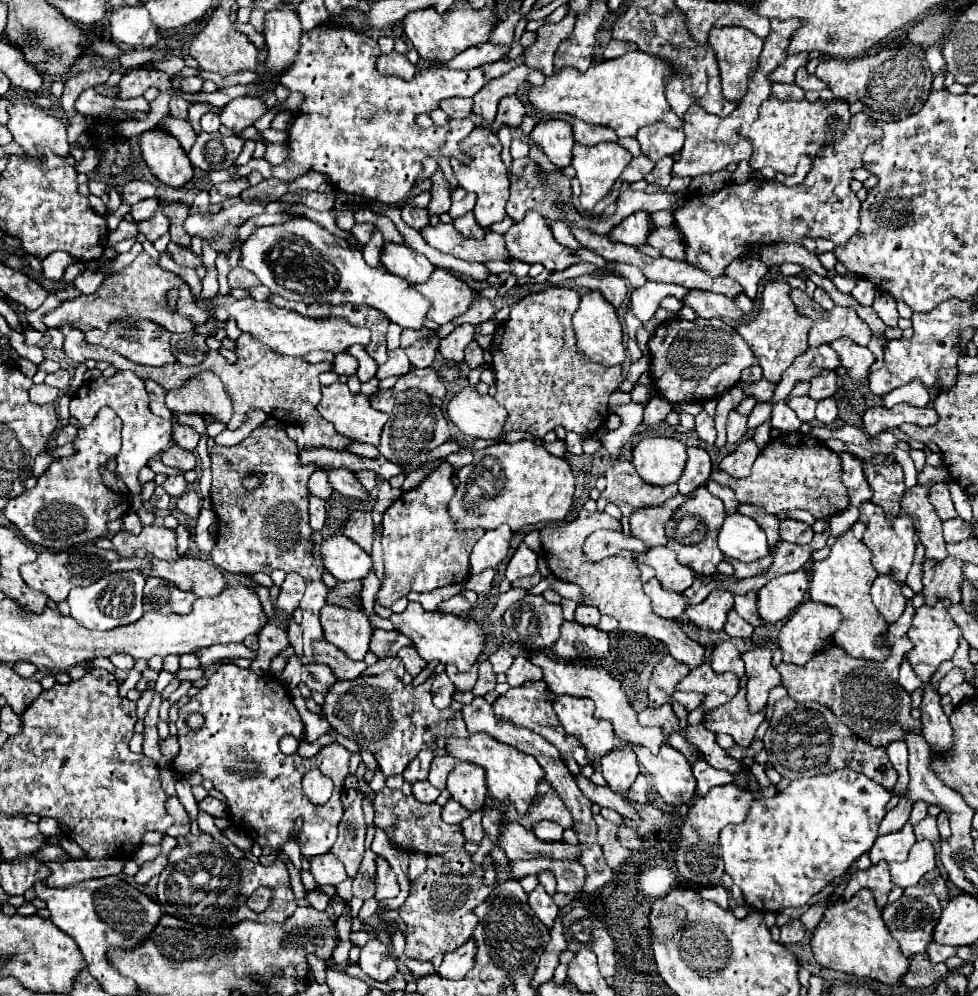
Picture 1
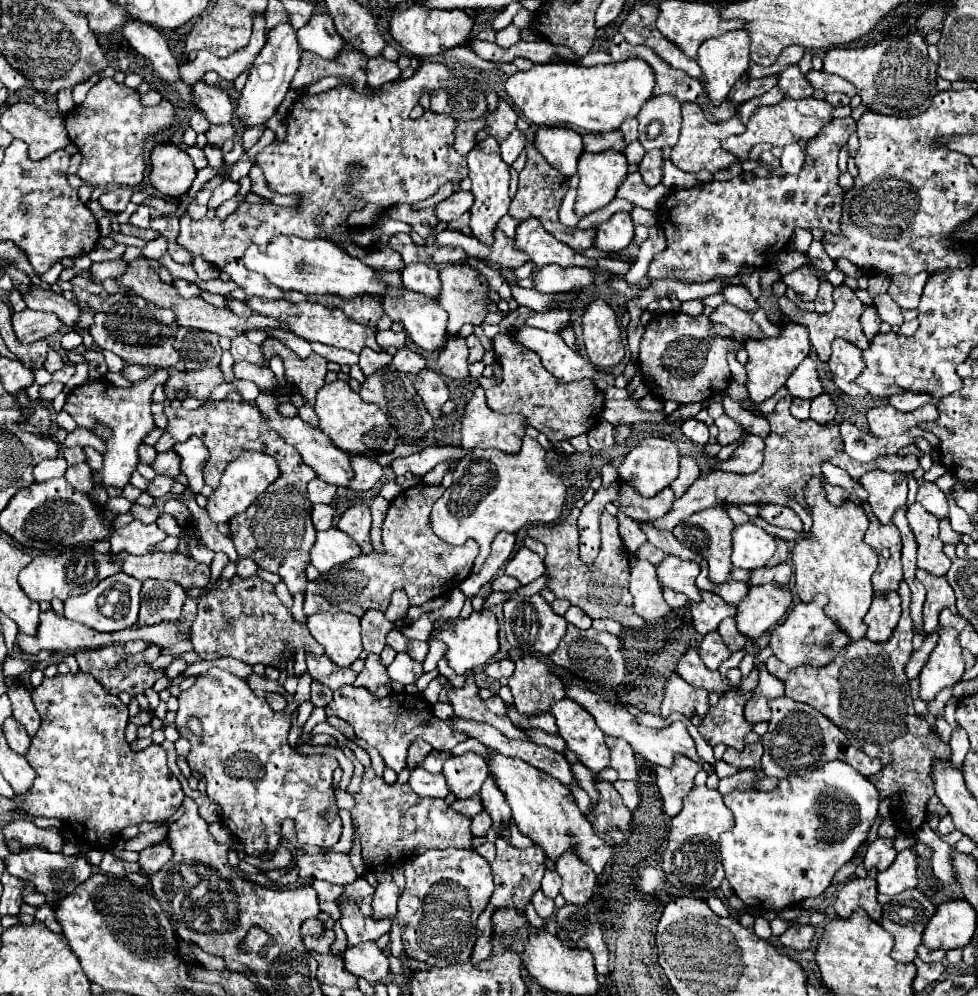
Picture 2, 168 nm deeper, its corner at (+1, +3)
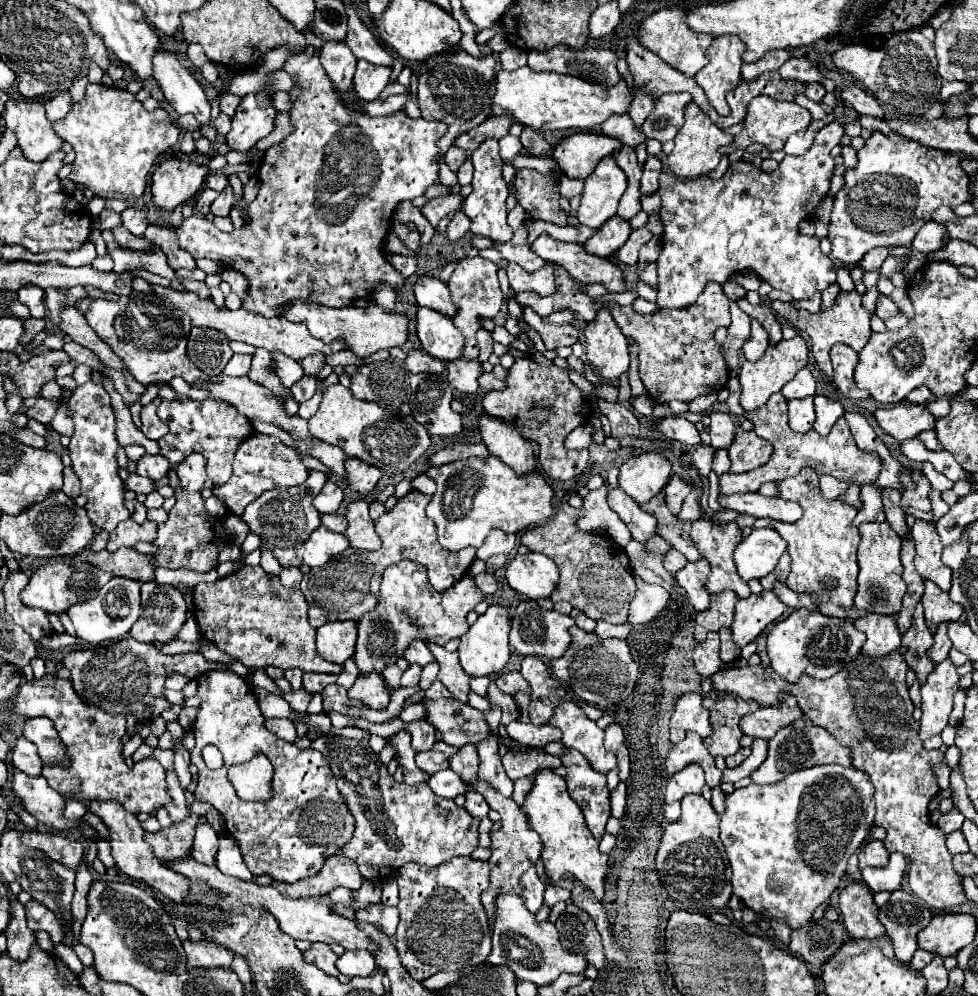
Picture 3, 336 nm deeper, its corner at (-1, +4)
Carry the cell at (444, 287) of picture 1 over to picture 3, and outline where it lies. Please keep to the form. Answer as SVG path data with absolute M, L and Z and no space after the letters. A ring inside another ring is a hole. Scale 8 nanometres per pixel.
M466 256L458 262L456 270L452 272L452 276L448 280L448 288L450 288L450 296L452 296L454 304L458 306L458 316L454 316L452 322L462 332L462 336L466 336L464 358L476 360L478 346L474 340L474 334L480 328L478 322L480 322L480 318L494 318L500 312L500 304L502 304L502 290L498 284L498 266L480 256L476 256L476 258Z

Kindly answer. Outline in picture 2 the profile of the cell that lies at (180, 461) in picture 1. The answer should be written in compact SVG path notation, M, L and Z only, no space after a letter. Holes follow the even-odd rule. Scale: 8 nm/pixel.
M164 451L158 453L156 459L150 463L150 467L158 473L158 475L166 475L166 477L176 477L180 475L180 459L174 451Z

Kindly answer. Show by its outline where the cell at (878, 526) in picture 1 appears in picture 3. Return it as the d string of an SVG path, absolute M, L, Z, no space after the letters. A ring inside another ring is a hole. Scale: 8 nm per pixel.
M866 522L860 526L860 548L858 548L858 594L854 598L854 606L866 612L876 614L898 614L902 608L902 596L906 594L906 584L902 582L902 564L900 564L900 550L902 540L900 536L886 524Z

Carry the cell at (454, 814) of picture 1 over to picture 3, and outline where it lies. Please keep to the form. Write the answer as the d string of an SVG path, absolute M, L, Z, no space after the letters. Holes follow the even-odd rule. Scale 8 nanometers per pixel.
M474 790L466 792L466 804L464 804L464 808L466 808L466 812L470 816L474 816L478 820L484 818L484 816L488 816L488 812L490 812L490 806L486 804L484 796L478 794L478 792L474 792Z

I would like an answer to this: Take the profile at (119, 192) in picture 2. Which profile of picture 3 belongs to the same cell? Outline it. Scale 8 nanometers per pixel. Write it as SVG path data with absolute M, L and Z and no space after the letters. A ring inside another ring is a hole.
M102 210L100 212L100 224L102 224L102 230L116 228L116 226L120 226L120 214L114 210Z

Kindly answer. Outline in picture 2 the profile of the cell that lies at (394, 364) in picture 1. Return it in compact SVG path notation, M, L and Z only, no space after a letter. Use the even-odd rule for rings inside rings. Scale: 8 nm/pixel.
M398 349L398 353L394 355L394 361L392 365L398 369L398 371L404 371L404 373L420 373L424 367L426 367L426 359L418 353L414 353L412 349Z

